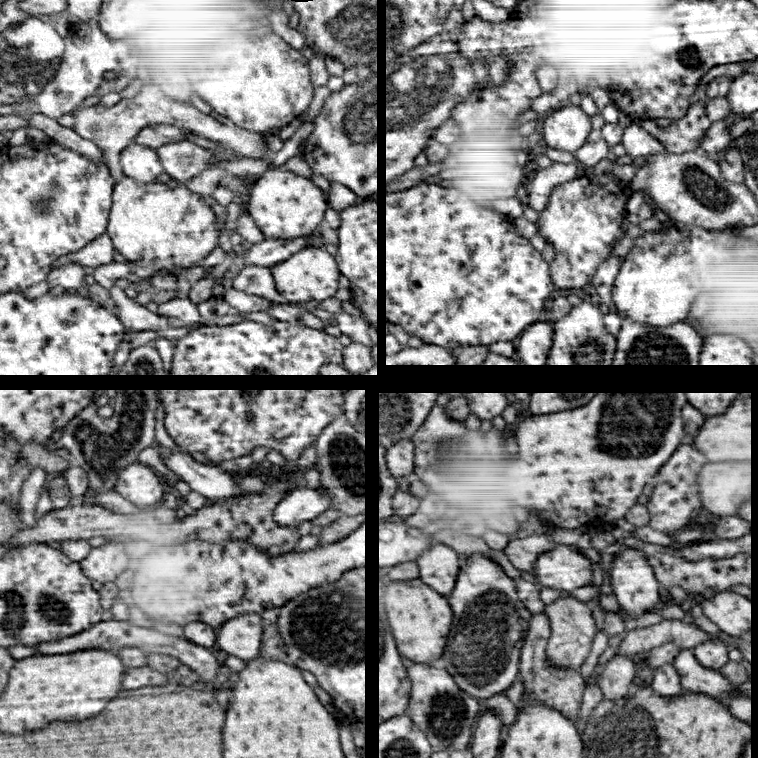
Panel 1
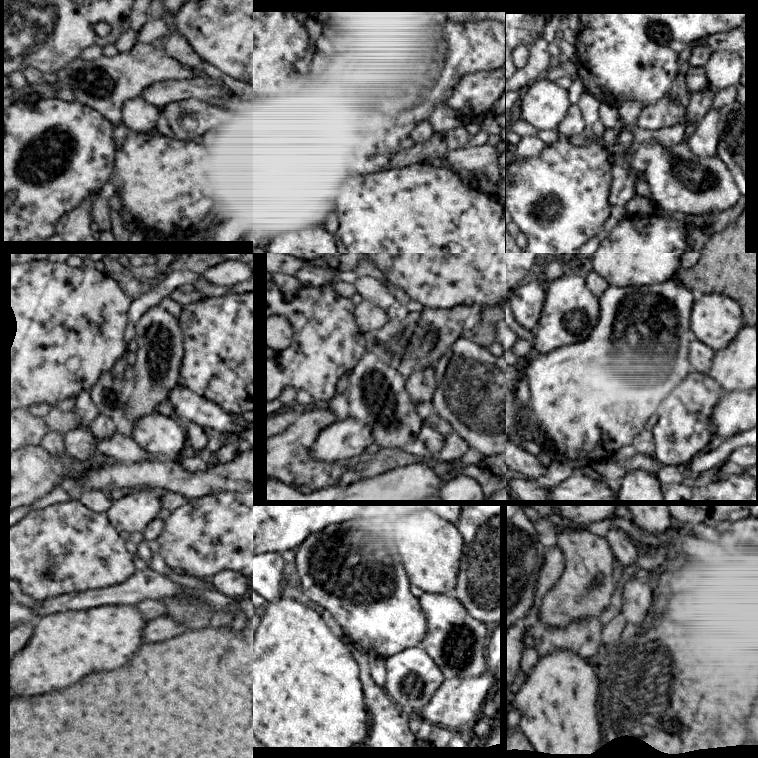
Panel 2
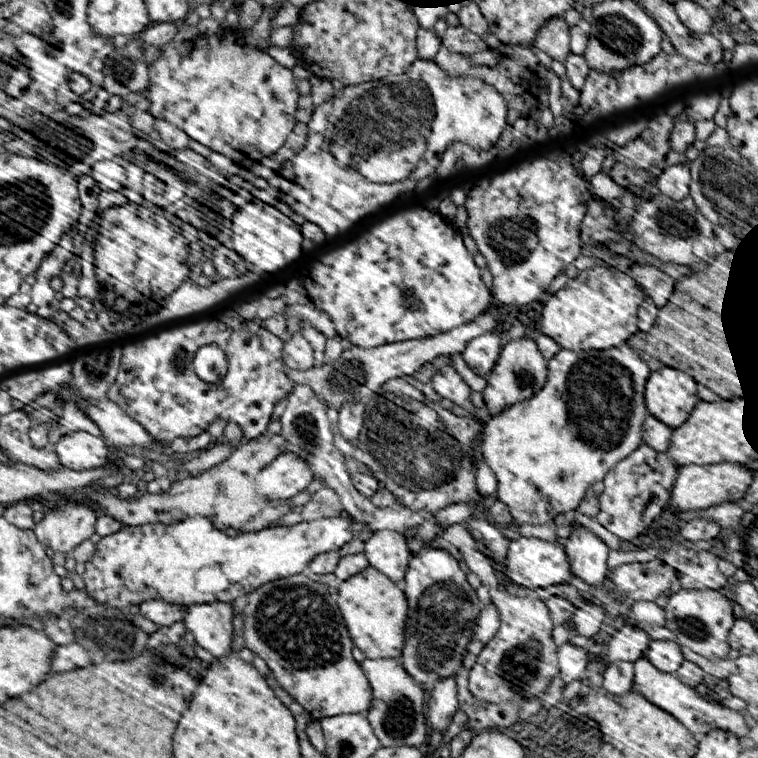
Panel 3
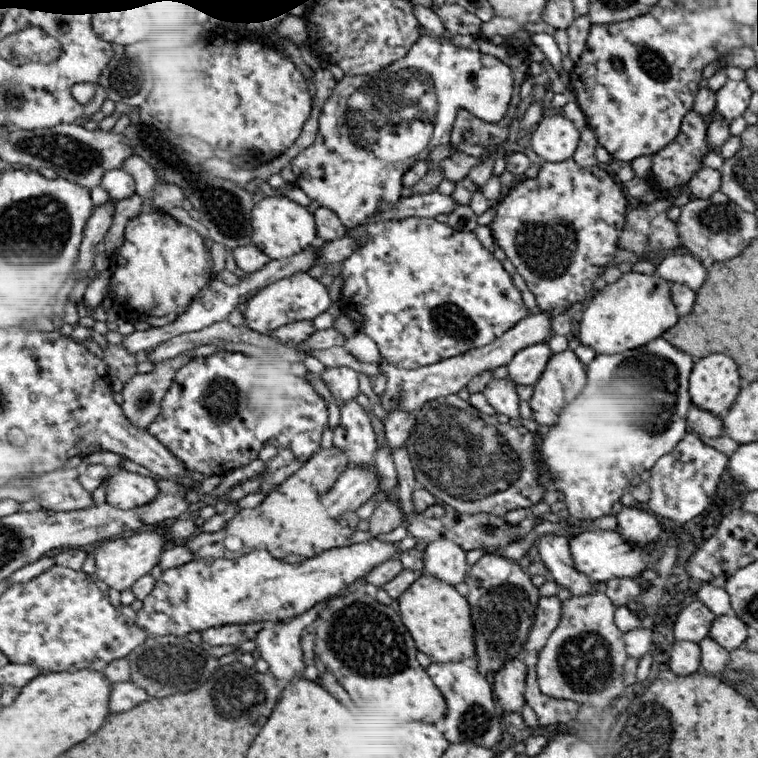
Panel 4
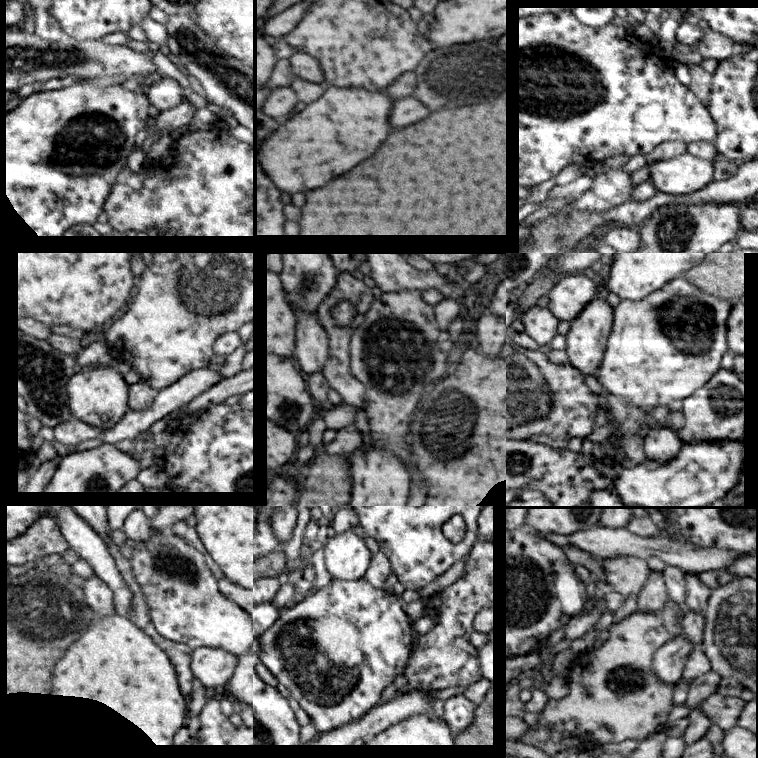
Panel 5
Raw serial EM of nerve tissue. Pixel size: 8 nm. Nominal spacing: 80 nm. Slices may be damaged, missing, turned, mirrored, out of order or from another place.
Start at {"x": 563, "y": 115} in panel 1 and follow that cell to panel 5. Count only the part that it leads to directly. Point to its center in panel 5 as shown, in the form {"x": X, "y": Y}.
{"x": 346, "y": 557}

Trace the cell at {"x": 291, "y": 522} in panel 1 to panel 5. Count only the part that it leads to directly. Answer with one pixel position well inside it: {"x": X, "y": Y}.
{"x": 668, "y": 663}

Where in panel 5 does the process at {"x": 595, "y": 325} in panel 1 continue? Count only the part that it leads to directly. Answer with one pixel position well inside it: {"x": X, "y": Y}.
{"x": 585, "y": 340}

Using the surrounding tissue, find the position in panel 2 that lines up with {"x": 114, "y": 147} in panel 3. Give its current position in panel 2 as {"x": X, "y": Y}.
{"x": 142, "y": 83}

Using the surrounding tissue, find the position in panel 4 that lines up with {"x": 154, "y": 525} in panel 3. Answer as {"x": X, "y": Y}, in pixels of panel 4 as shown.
{"x": 210, "y": 557}

